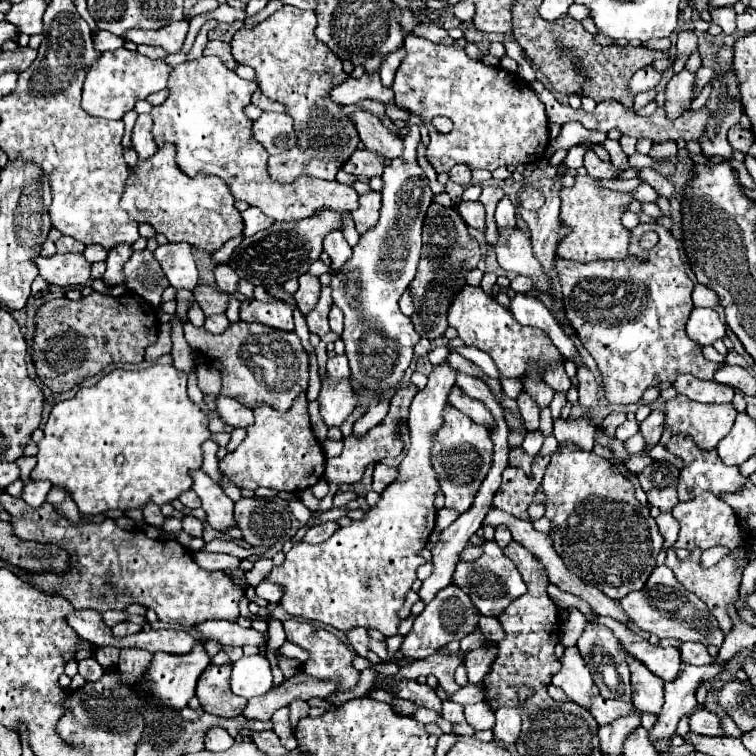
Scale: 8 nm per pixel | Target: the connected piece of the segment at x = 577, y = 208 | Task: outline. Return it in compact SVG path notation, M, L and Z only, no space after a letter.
M577 176L573 188L561 190L561 222L573 228L567 240L559 242L557 256L575 262L593 262L599 258L625 258L629 248L629 230L621 226L621 214L633 200L627 192L611 192L599 188L591 176Z

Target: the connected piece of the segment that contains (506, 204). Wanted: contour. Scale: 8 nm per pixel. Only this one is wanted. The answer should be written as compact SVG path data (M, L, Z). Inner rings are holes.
M503 196L503 198L499 200L497 210L495 210L494 219L499 228L516 227L515 208L513 208L513 204L507 196Z

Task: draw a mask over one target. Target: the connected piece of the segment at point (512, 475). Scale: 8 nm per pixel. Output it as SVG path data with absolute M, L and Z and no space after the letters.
M505 468L503 472L503 482L501 488L497 490L497 496L493 498L493 506L513 514L515 518L529 520L527 506L539 488L537 478L527 478L521 468Z

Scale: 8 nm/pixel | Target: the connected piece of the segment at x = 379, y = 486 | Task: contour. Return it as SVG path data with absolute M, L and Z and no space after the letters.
M375 464L375 472L373 472L373 490L375 492L383 492L385 486L389 486L393 480L397 478L397 470L391 468L391 466L385 466L385 464Z

